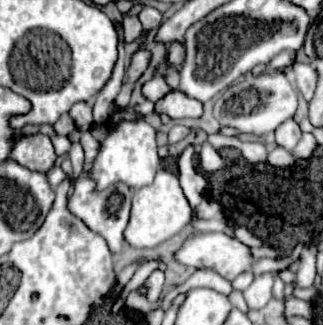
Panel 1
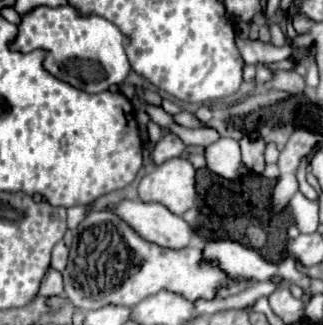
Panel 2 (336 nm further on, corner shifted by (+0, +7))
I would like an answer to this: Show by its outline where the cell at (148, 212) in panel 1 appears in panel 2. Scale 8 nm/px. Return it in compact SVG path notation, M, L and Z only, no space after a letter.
M171 158L153 168L139 182L143 202L159 202L177 216L195 206L195 168L185 158Z

